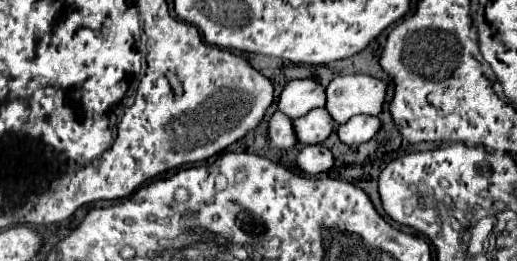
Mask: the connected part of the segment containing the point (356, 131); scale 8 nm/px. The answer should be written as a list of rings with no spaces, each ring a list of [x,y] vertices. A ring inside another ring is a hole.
[[[356,115],[348,123],[338,125],[336,133],[338,133],[340,141],[346,143],[346,145],[360,145],[360,143],[370,141],[378,133],[378,129],[380,129],[378,117]]]

